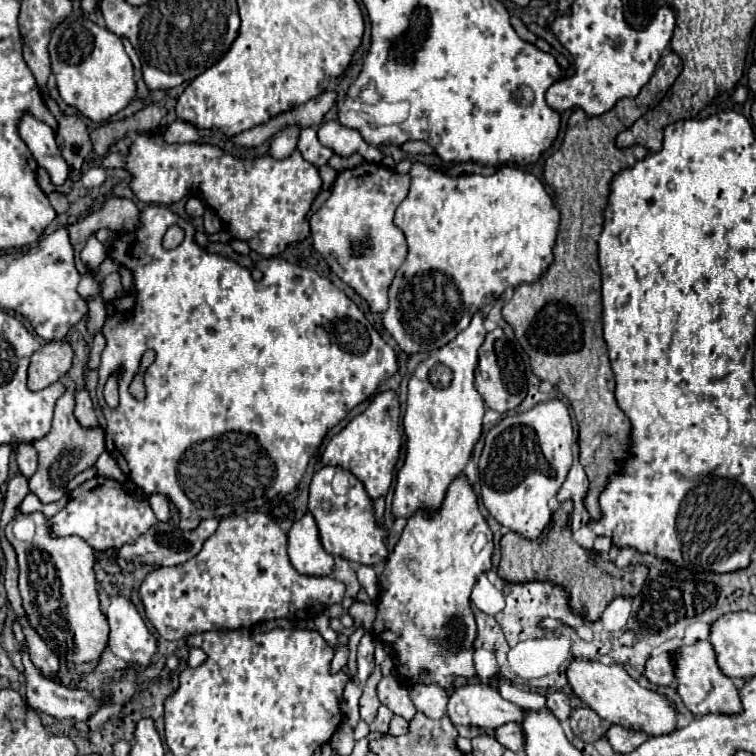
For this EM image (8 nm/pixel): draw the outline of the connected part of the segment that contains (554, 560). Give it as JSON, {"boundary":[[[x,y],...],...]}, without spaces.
{"boundary":[[[565,500],[561,508],[553,514],[549,522],[549,530],[537,538],[527,540],[517,532],[507,532],[501,538],[501,562],[499,562],[499,576],[507,582],[529,582],[529,580],[547,580],[553,584],[561,584],[571,592],[573,610],[583,614],[587,620],[597,620],[605,606],[617,596],[637,596],[645,578],[647,566],[645,564],[631,564],[627,568],[615,566],[611,560],[599,556],[597,552],[589,552],[581,548],[569,528],[569,514],[573,510],[573,500]]]}

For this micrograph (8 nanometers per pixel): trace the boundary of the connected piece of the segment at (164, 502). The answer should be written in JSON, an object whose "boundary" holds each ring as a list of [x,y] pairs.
{"boundary":[[[153,494],[148,498],[148,502],[159,522],[170,520],[170,501],[162,494]]]}

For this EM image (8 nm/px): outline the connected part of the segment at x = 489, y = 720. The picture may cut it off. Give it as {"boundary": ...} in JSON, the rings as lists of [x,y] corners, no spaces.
{"boundary":[[[473,680],[465,682],[449,696],[447,716],[457,726],[491,732],[497,726],[521,720],[523,710],[517,704],[501,698],[493,686],[481,680]]]}

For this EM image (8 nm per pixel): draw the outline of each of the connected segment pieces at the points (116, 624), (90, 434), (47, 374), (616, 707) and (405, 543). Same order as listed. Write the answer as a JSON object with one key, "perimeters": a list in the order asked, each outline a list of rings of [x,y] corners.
{"perimeters":[[[[111,596],[107,618],[111,628],[109,648],[113,654],[131,664],[149,666],[157,644],[135,606],[123,596]]],[[[67,390],[57,400],[51,432],[47,436],[43,436],[41,440],[35,440],[33,442],[33,448],[39,452],[39,468],[29,478],[29,490],[41,500],[41,504],[49,504],[49,502],[55,502],[61,496],[65,496],[67,482],[73,476],[77,476],[79,472],[91,468],[95,464],[97,456],[105,450],[103,430],[101,428],[95,428],[95,430],[81,428],[79,422],[77,422],[77,418],[73,416],[73,408],[75,408],[73,390]]],[[[65,340],[43,344],[31,356],[29,364],[29,390],[43,390],[57,382],[71,368],[73,348]]],[[[573,660],[567,668],[567,680],[577,698],[583,700],[585,706],[595,710],[603,720],[611,724],[621,724],[625,728],[643,730],[649,736],[661,736],[675,730],[677,712],[673,702],[657,692],[651,692],[639,686],[623,666],[619,664],[601,664],[595,660]]],[[[459,474],[443,504],[431,514],[427,508],[419,508],[393,548],[381,576],[381,602],[377,602],[377,620],[373,624],[373,636],[389,644],[397,652],[397,676],[401,682],[437,682],[441,688],[449,688],[457,678],[473,678],[473,640],[475,640],[475,618],[469,608],[469,594],[477,582],[477,576],[491,568],[493,554],[493,532],[479,512],[477,496],[469,478]]]]}

